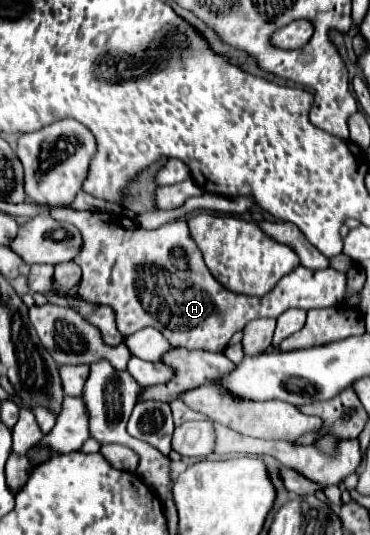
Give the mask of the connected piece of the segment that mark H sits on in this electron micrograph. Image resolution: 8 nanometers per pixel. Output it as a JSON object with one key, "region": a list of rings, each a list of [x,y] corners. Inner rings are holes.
{"region":[[[51,209],[51,217],[57,221],[73,223],[83,233],[83,251],[79,253],[79,257],[75,257],[75,263],[79,263],[83,269],[81,287],[77,291],[79,297],[95,305],[111,305],[115,309],[117,327],[123,337],[129,337],[143,327],[155,327],[173,347],[185,347],[173,349],[163,355],[163,361],[175,367],[175,379],[171,379],[171,383],[145,389],[139,401],[159,399],[169,403],[179,395],[179,391],[187,391],[191,387],[199,387],[229,375],[235,369],[235,363],[223,353],[207,351],[223,351],[231,335],[235,331],[241,331],[253,319],[279,317],[285,311],[277,319],[277,329],[273,337],[273,347],[277,349],[285,337],[305,325],[305,315],[309,309],[333,307],[345,301],[347,275],[333,267],[317,271],[303,265],[295,267],[295,271],[287,273],[263,297],[233,293],[211,275],[199,247],[189,235],[185,221],[171,221],[159,229],[145,231],[141,227],[135,227],[133,219],[129,219],[127,215],[111,215],[101,211]]]}

